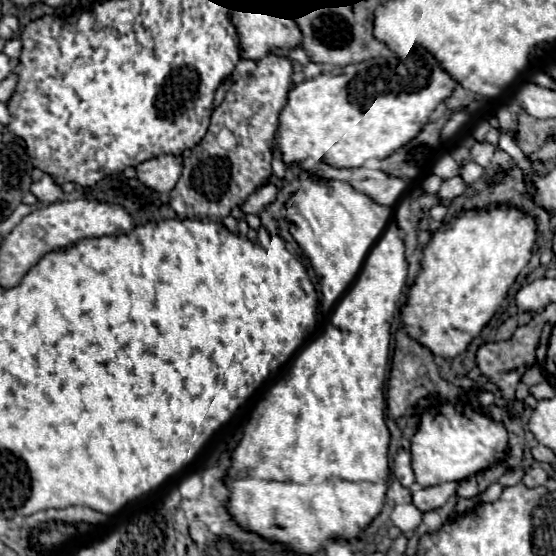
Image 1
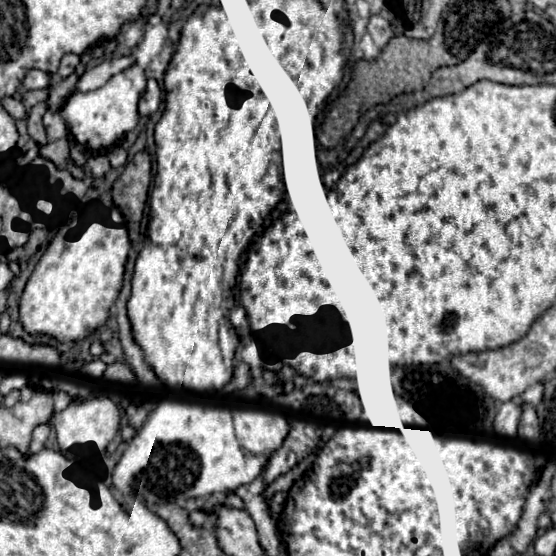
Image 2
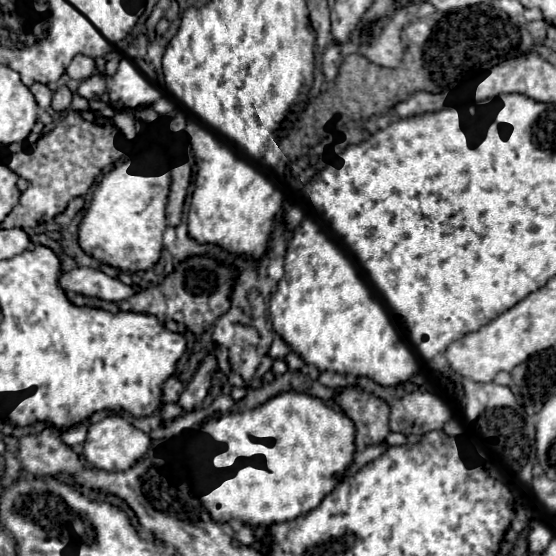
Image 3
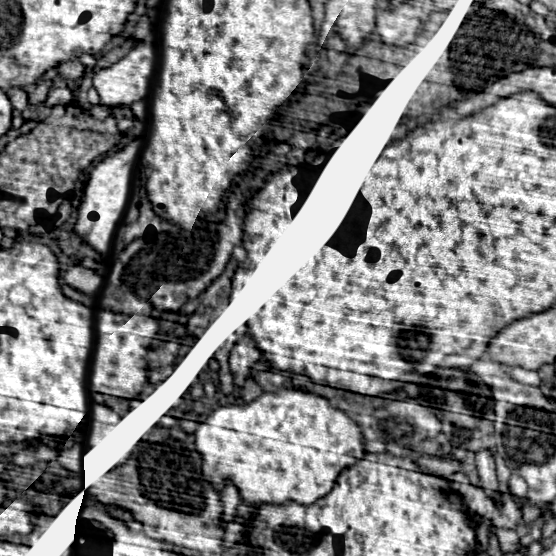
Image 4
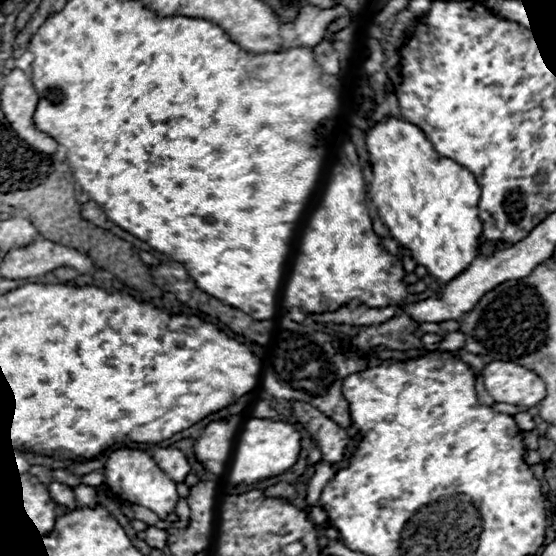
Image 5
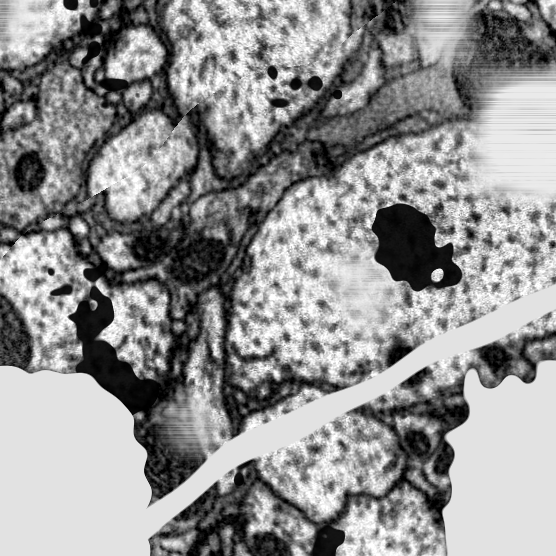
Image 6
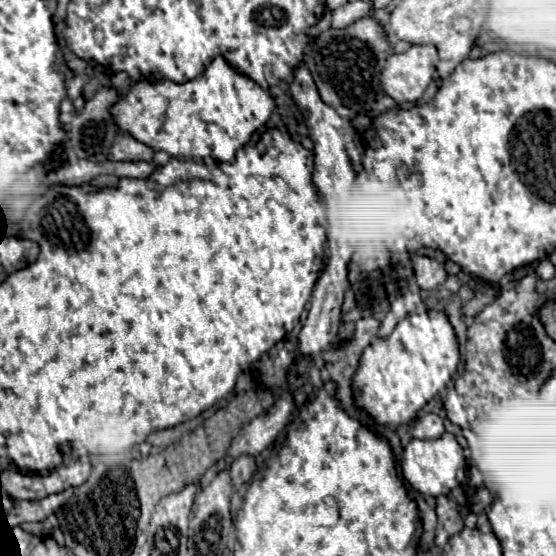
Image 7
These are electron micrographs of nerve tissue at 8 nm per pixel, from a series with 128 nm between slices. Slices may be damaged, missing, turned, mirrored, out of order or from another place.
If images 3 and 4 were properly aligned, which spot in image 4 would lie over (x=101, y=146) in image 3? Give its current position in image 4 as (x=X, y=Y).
(x=82, y=147)

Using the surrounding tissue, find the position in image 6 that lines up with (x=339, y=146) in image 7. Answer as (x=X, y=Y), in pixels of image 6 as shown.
(x=194, y=383)

